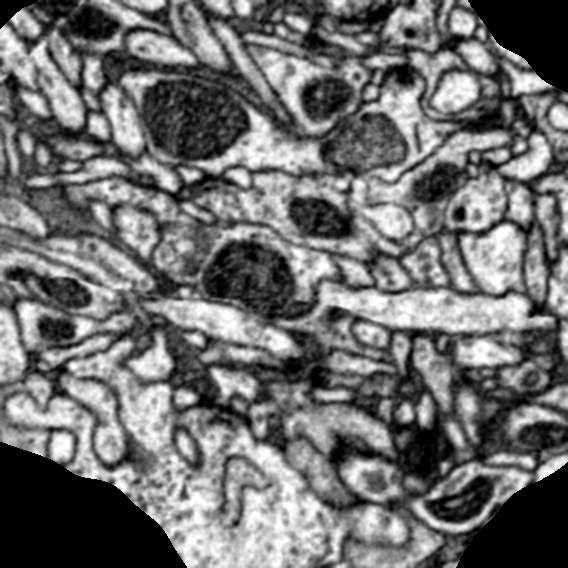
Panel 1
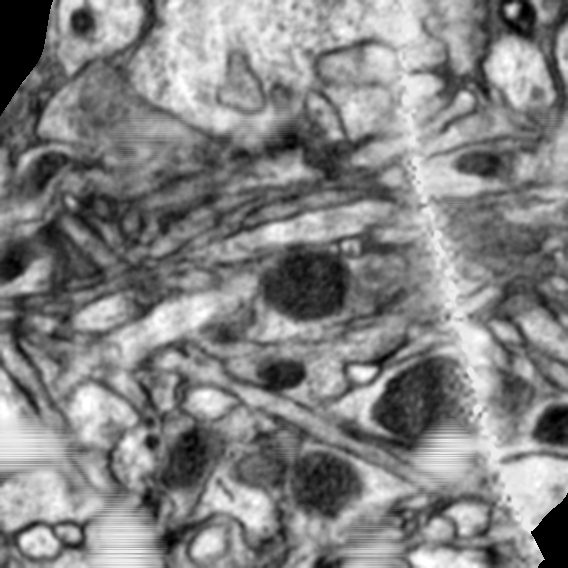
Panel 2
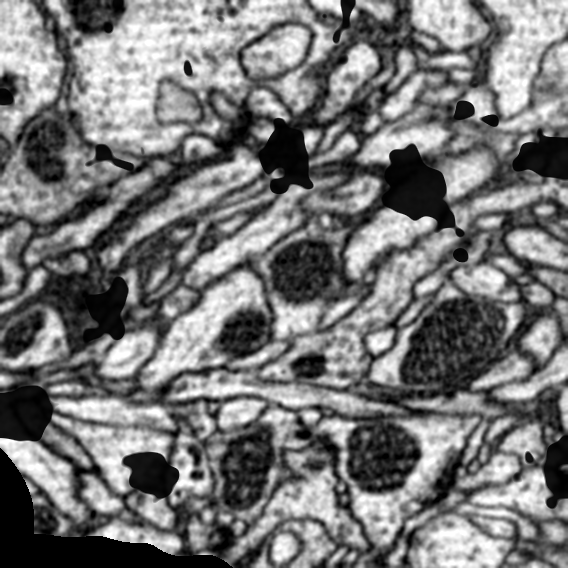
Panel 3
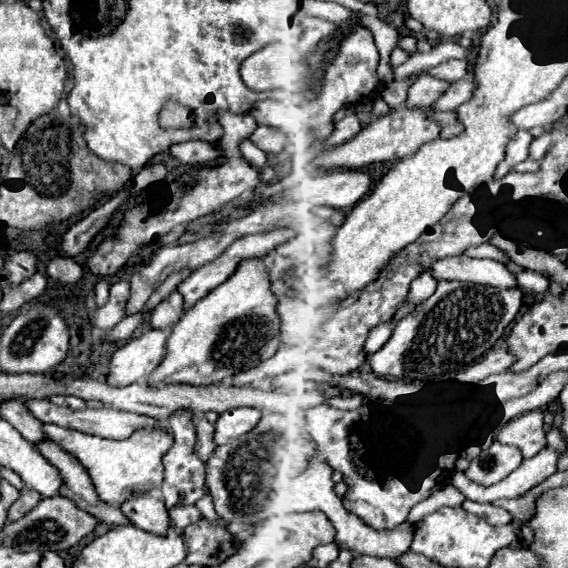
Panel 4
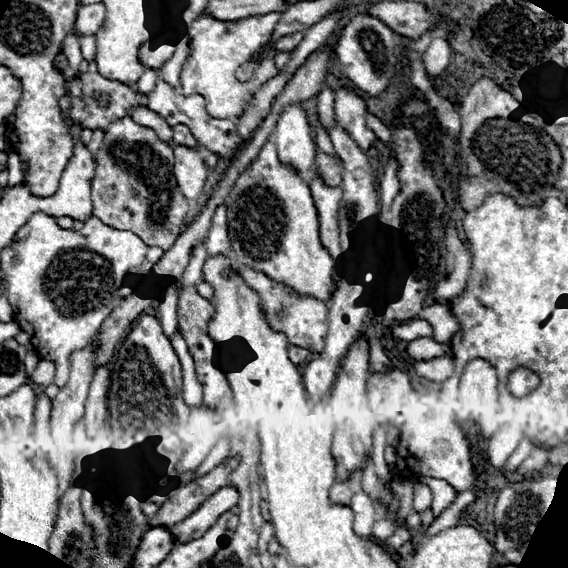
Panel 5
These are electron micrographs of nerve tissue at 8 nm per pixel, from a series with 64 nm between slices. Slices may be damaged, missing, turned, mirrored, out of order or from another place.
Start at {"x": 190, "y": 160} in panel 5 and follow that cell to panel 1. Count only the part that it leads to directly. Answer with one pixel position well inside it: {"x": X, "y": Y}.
{"x": 395, "y": 223}

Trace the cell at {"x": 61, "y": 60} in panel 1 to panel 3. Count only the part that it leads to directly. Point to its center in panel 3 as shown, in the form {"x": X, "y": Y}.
{"x": 565, "y": 285}

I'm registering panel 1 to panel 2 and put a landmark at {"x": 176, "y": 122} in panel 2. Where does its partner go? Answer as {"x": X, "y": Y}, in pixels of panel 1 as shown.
{"x": 315, "y": 485}

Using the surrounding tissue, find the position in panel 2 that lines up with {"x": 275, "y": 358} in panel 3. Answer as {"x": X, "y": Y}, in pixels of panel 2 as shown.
{"x": 255, "y": 359}

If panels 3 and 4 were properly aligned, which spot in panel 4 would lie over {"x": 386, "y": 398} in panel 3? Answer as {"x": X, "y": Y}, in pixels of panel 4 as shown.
{"x": 386, "y": 388}

